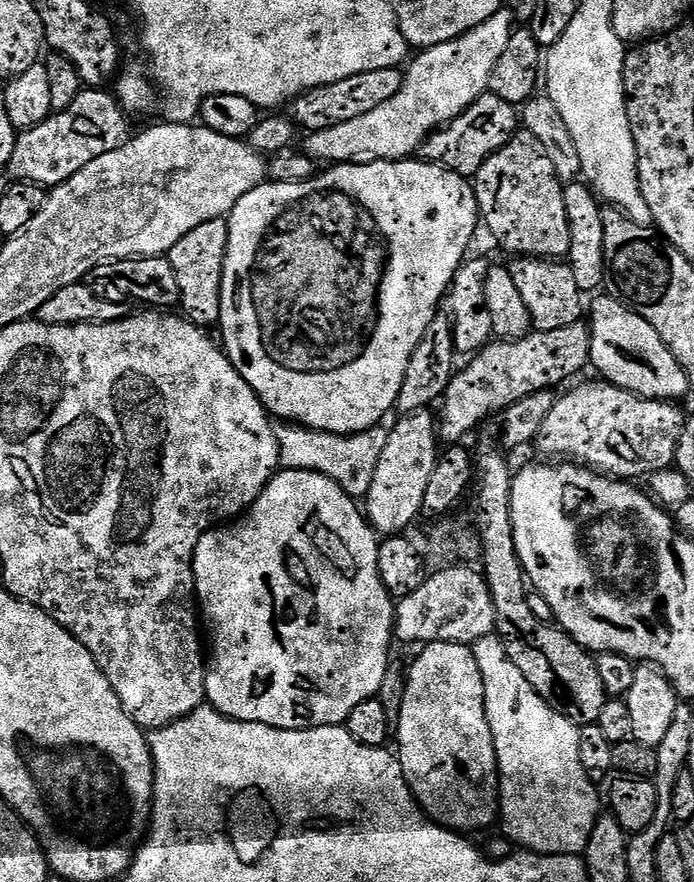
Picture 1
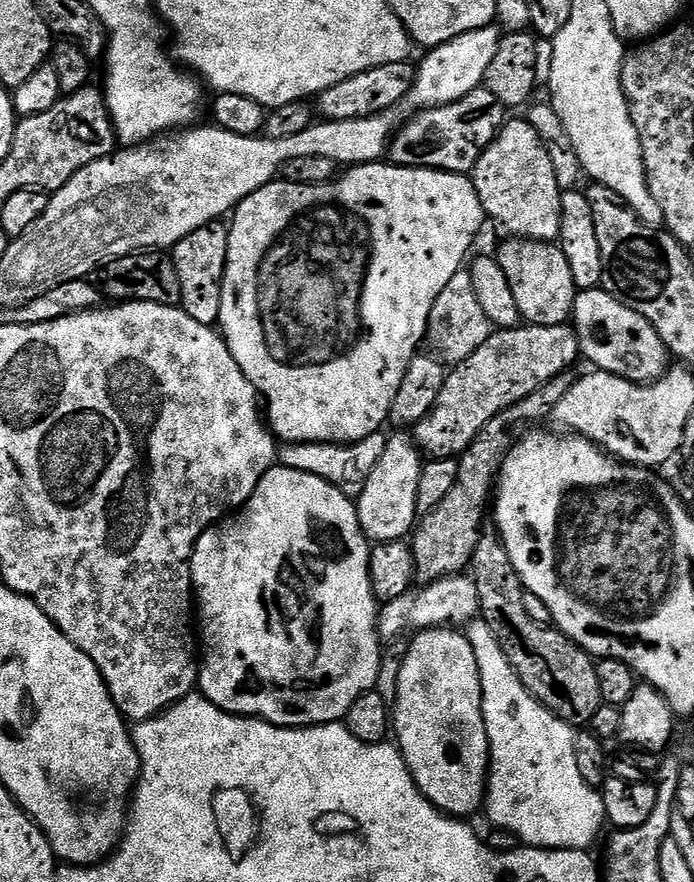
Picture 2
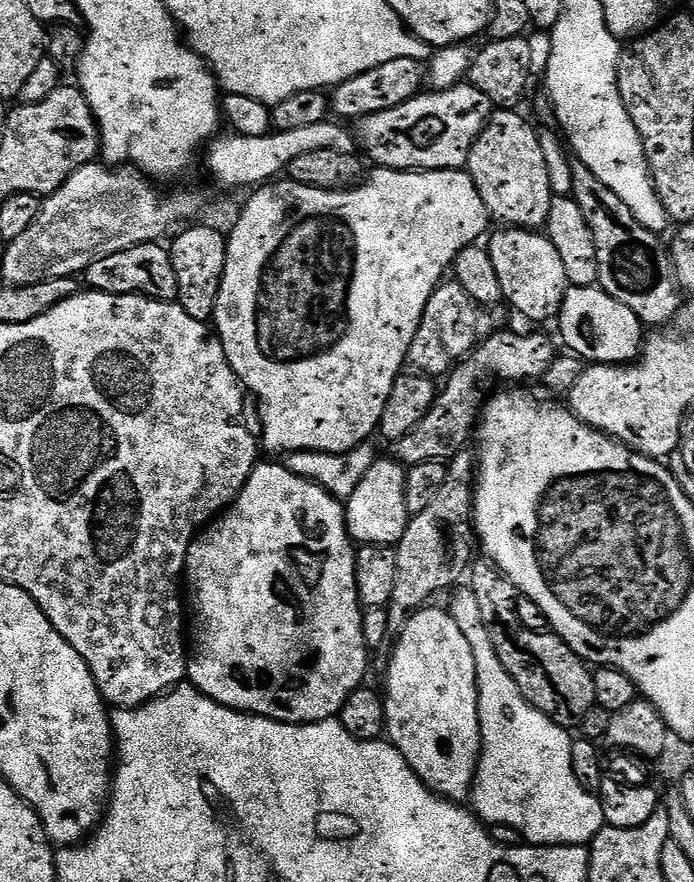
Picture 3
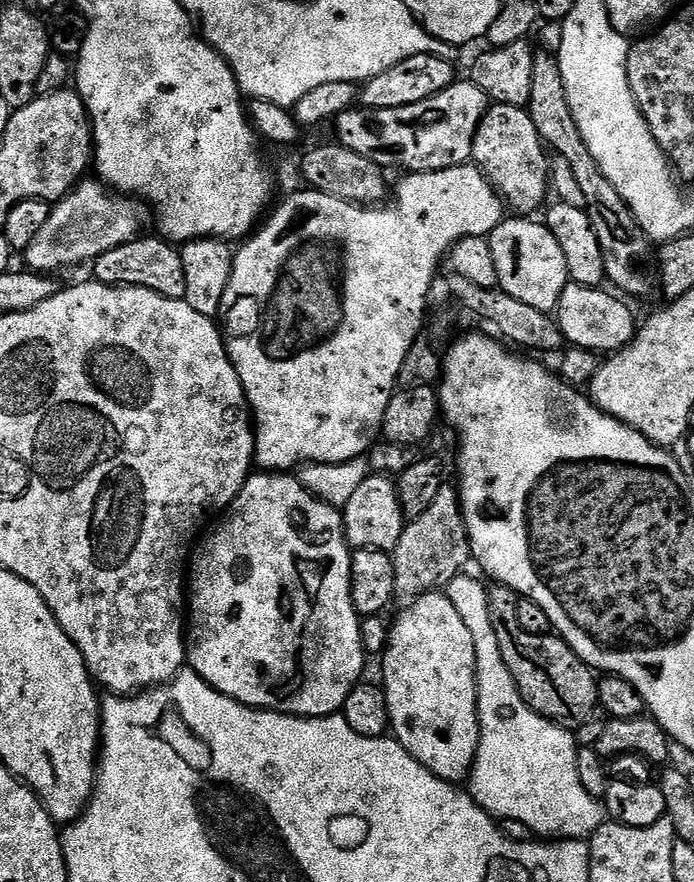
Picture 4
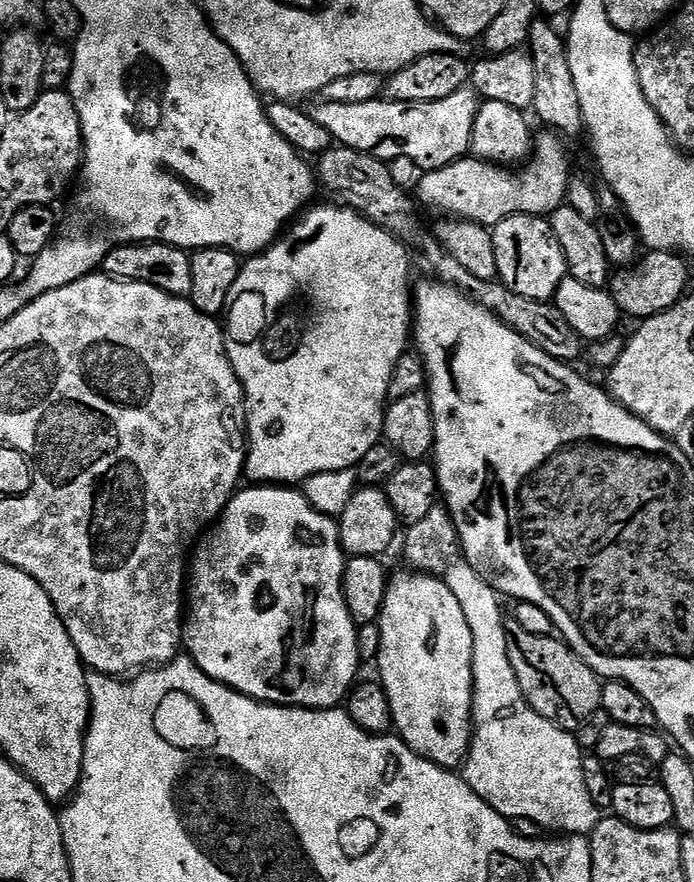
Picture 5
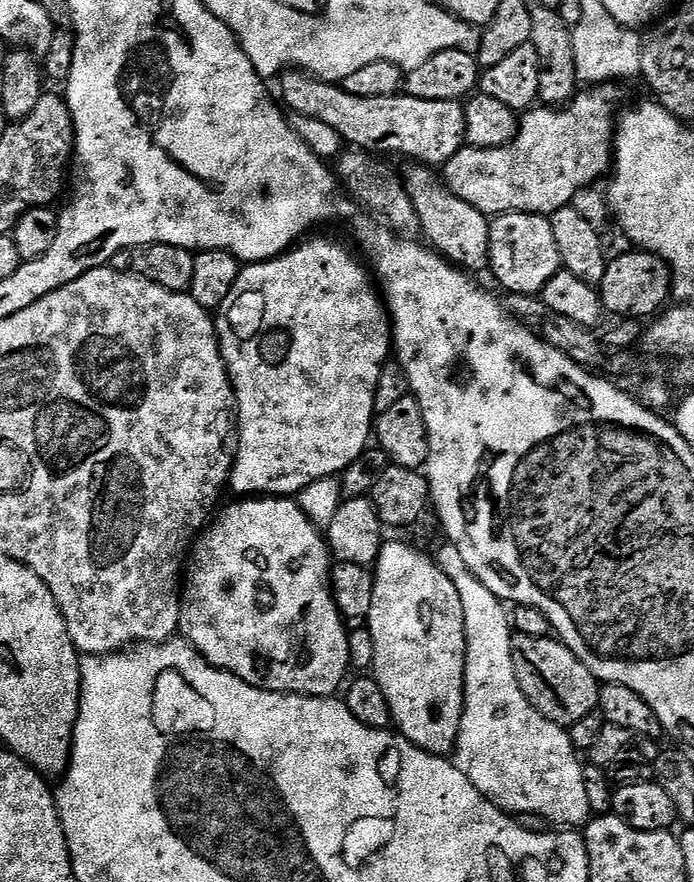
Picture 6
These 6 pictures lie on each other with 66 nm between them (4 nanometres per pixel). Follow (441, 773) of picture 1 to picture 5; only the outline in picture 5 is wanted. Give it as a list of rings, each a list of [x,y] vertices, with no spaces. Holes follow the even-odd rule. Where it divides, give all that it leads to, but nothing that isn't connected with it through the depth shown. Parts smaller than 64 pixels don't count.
[[[403,570],[391,577],[388,581],[388,593],[384,598],[384,605],[380,610],[378,627],[380,629],[380,648],[377,650],[374,667],[380,671],[378,683],[384,687],[386,698],[390,702],[390,714],[392,715],[392,726],[395,735],[403,740],[404,745],[410,750],[414,750],[417,756],[426,758],[434,762],[439,768],[456,770],[463,765],[464,757],[468,751],[468,745],[472,742],[472,631],[466,622],[466,614],[454,598],[454,590],[450,590],[448,580],[436,574],[425,574],[415,570]]]

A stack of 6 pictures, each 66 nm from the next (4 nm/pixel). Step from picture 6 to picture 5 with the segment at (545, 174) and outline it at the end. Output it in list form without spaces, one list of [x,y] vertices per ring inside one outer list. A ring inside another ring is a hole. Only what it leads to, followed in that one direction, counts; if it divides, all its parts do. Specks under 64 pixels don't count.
[[[551,130],[541,133],[541,136],[539,133],[535,137],[534,151],[524,166],[528,168],[519,169],[520,176],[515,176],[512,173],[515,171],[508,166],[497,166],[475,158],[461,158],[436,172],[424,172],[421,175],[419,203],[444,212],[440,214],[485,226],[494,226],[506,218],[521,214],[551,217],[553,210],[561,207],[568,195],[568,156],[564,153],[565,141],[557,133]]]

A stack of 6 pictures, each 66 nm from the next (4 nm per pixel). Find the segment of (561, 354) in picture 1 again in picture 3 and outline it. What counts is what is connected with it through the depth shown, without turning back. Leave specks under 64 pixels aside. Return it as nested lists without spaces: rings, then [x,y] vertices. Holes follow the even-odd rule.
[[[496,332],[493,336],[485,335],[480,343],[448,373],[446,377],[448,385],[445,388],[443,385],[437,391],[434,406],[428,411],[426,418],[422,418],[422,422],[418,422],[418,426],[414,426],[414,430],[410,430],[410,434],[406,434],[406,438],[391,441],[391,455],[398,463],[405,466],[430,462],[431,460],[447,462],[454,459],[457,454],[469,447],[468,439],[474,436],[477,431],[478,421],[482,415],[486,397],[489,395],[488,387],[495,380],[516,380],[512,382],[524,382],[520,380],[539,381],[550,370],[550,366],[555,362],[557,355],[558,349],[552,345],[551,338],[543,336],[540,332],[532,332],[529,336],[523,336],[520,332]]]

